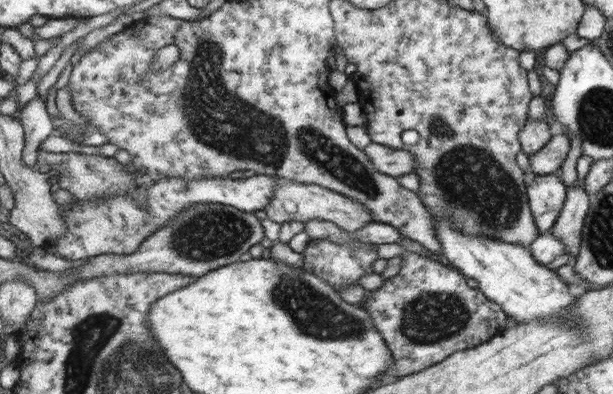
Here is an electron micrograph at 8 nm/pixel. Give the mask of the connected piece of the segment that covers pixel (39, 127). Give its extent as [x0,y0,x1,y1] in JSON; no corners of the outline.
[20,95,55,168]

